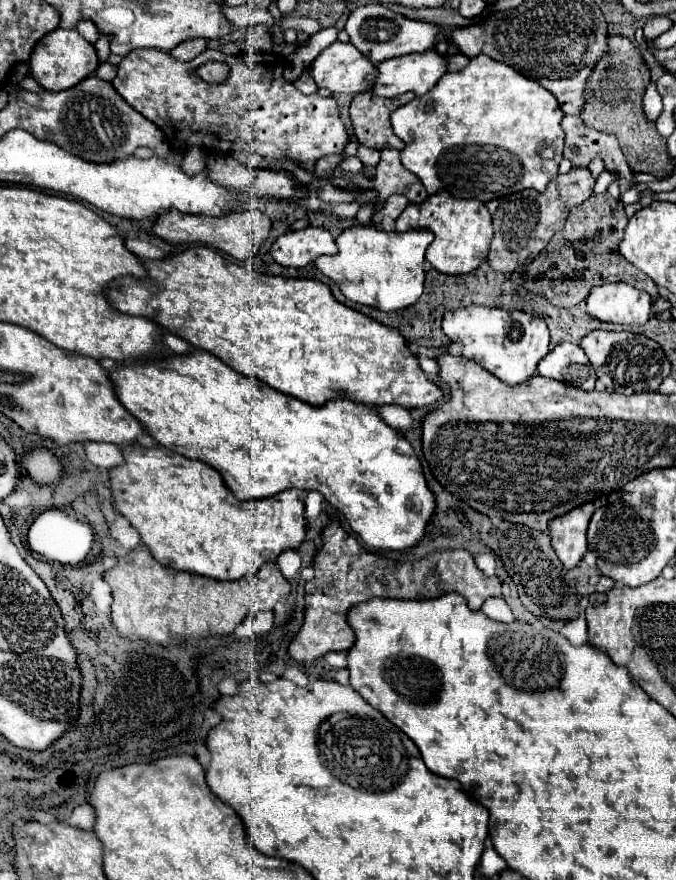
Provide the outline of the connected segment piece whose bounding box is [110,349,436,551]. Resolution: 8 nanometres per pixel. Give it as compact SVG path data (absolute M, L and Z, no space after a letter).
M194 349L194 353L184 355L184 357L182 355L172 355L172 357L164 357L164 359L146 361L146 363L134 365L134 367L126 365L126 367L122 367L118 371L112 371L110 377L114 381L114 389L116 389L116 395L122 401L122 405L126 409L130 409L130 413L148 429L148 433L160 445L164 445L166 449L176 451L176 453L180 453L180 455L184 455L188 459L200 459L200 461L208 463L210 467L218 469L220 475L224 477L228 489L234 493L236 499L242 499L242 501L266 499L266 497L272 497L272 495L288 491L288 489L318 491L318 493L324 495L324 499L332 507L336 507L346 517L346 521L350 523L352 531L358 533L362 537L362 541L368 547L376 549L376 551L404 551L404 549L410 549L410 547L418 545L424 539L426 527L428 527L430 519L436 513L436 497L434 497L432 489L426 483L426 477L424 477L424 471L422 471L422 465L420 465L420 459L418 459L414 447L406 441L406 437L400 431L396 431L390 425L386 425L382 421L382 417L376 413L376 409L360 405L360 403L354 403L354 401L344 401L344 399L328 401L322 407L312 407L312 405L308 405L304 401L298 401L294 397L288 397L288 395L264 385L262 381L258 381L254 377L244 377L244 375L236 373L232 367L224 365L218 357L214 357L214 355L206 353L206 351L200 351L200 349Z

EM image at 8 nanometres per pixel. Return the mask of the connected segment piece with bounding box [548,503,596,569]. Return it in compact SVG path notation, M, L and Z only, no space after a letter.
M584 503L550 521L548 529L552 537L552 549L556 551L558 559L566 565L566 569L576 567L588 549L586 529L594 509L596 507L592 503Z

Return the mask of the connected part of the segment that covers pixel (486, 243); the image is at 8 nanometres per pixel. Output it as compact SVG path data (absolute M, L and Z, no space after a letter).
M450 193L430 195L418 205L410 203L396 219L396 231L408 229L428 229L434 233L434 241L426 249L426 261L444 275L470 273L480 263L484 263L494 235L492 217L484 203L476 199L456 199Z

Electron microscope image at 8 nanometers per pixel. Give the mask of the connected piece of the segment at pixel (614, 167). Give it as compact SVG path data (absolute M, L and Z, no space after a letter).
M564 115L562 129L566 133L564 157L572 167L588 167L588 163L600 157L608 171L616 173L620 181L634 181L634 171L628 167L616 137L586 127L580 117Z

